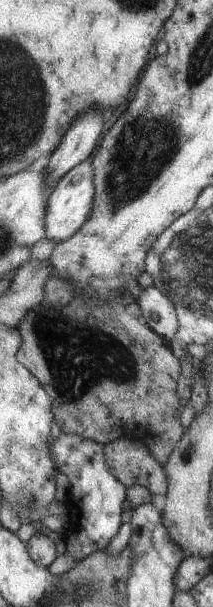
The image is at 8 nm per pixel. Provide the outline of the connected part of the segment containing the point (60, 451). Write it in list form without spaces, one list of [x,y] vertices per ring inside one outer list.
[[[60,433],[52,439],[52,453],[54,461],[62,475],[68,477],[68,497],[66,497],[66,511],[68,511],[68,531],[66,535],[66,551],[78,563],[86,557],[106,551],[112,537],[118,535],[122,527],[122,507],[126,501],[128,485],[118,479],[114,469],[108,463],[106,445],[98,441],[88,441],[76,433]]]

